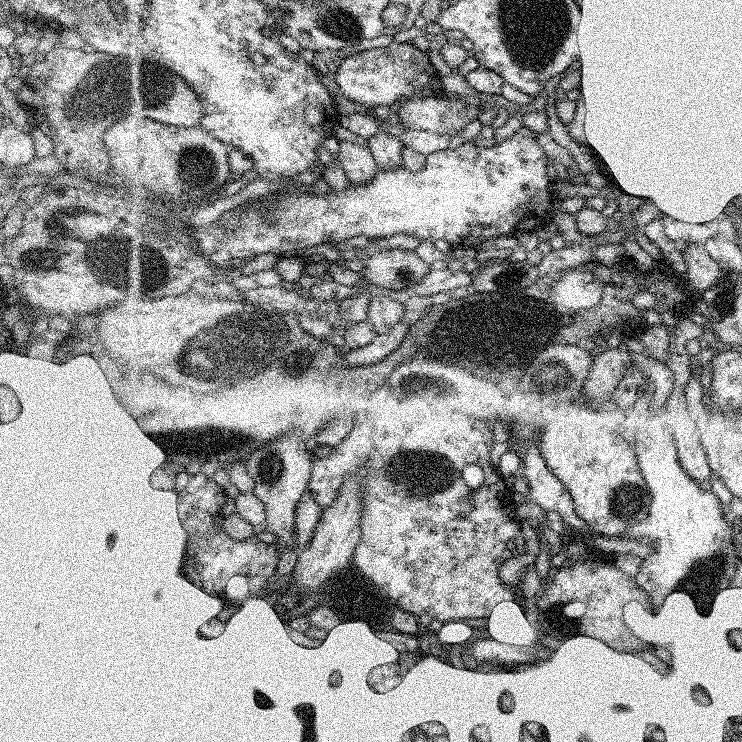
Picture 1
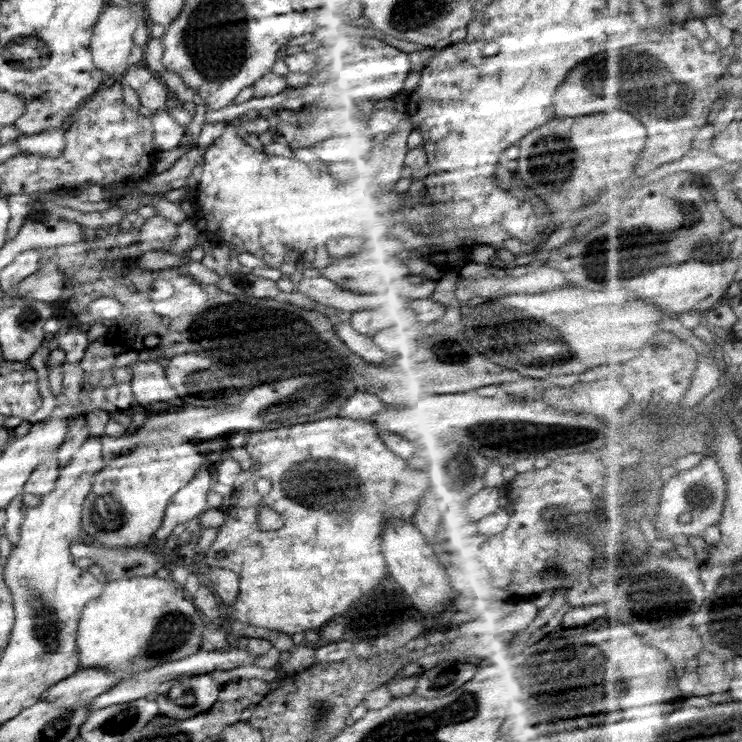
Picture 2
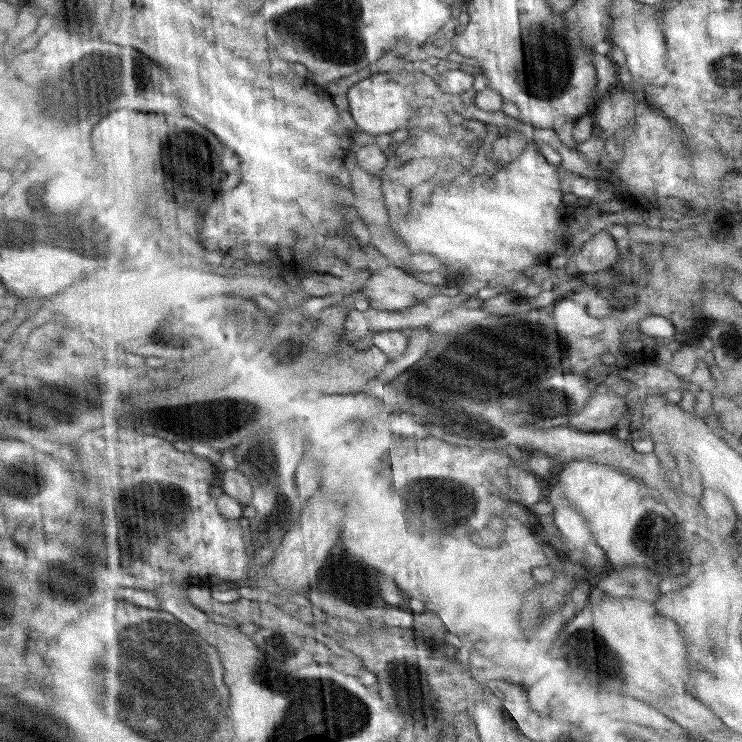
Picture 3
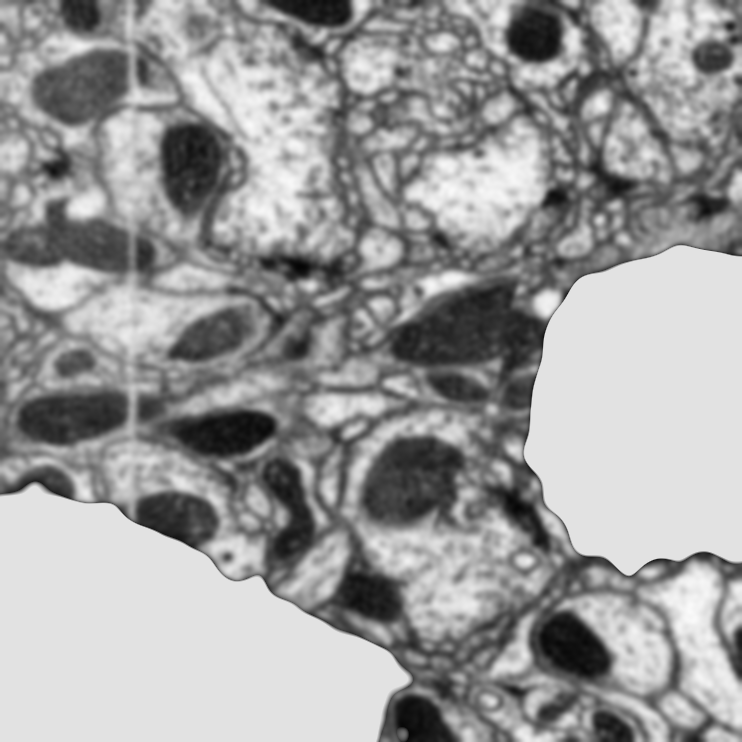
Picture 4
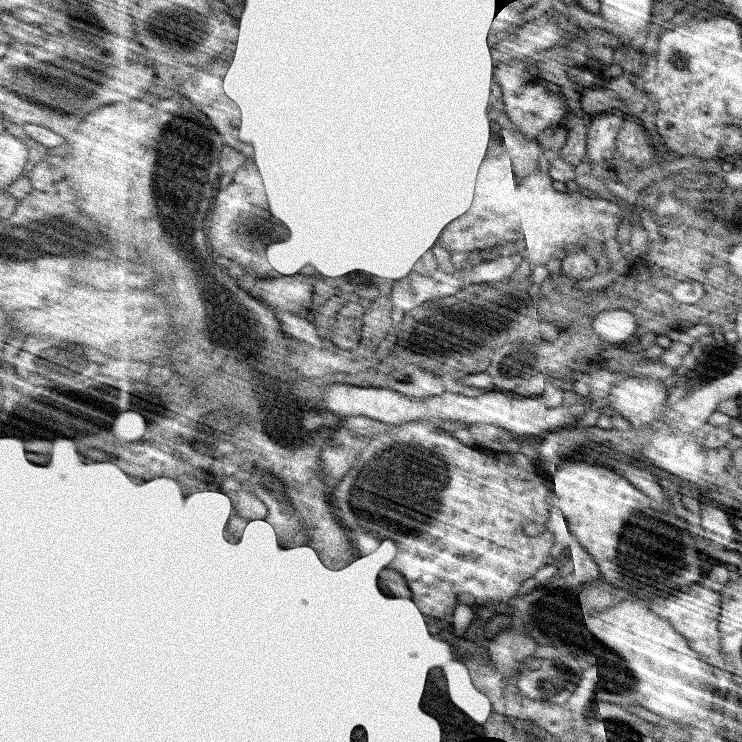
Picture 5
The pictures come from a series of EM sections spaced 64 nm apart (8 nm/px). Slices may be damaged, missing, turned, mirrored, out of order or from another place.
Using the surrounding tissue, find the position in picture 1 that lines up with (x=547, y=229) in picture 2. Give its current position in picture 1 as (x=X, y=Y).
(x=200, y=238)

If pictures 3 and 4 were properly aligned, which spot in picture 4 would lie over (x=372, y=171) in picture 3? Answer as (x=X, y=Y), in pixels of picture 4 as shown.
(x=361, y=132)

